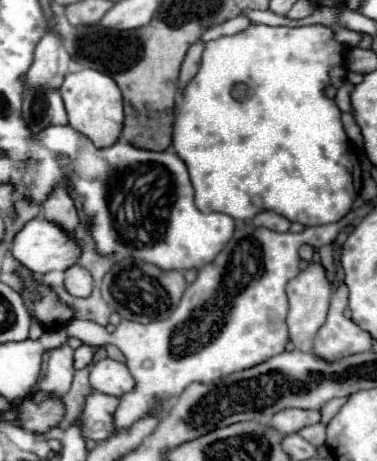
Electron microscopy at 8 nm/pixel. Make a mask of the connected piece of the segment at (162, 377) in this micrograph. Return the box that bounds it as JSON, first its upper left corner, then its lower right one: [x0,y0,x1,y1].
[67,220,347,436]

